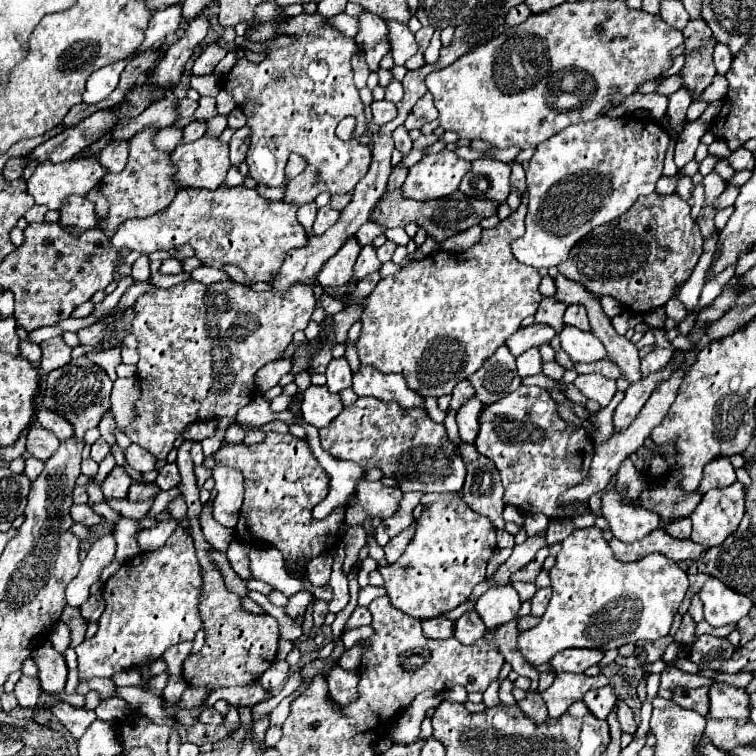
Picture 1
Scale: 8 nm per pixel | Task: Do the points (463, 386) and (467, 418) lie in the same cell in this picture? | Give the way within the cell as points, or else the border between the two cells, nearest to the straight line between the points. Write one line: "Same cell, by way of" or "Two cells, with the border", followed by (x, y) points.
Two cells, with the border (457, 412), (462, 405), (466, 404), (466, 401), (473, 399), (475, 396)

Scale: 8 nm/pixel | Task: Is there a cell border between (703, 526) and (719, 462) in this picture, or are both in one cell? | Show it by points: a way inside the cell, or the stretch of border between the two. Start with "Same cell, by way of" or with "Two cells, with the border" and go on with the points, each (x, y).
Two cells, with the border (703, 494), (706, 494), (708, 491), (710, 491), (710, 489), (727, 487), (728, 485), (731, 485), (732, 483), (734, 483), (734, 481), (737, 480)

